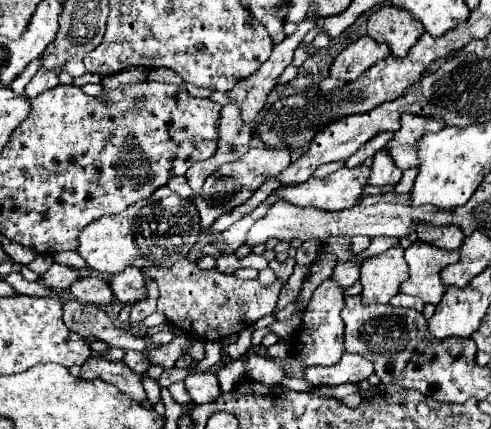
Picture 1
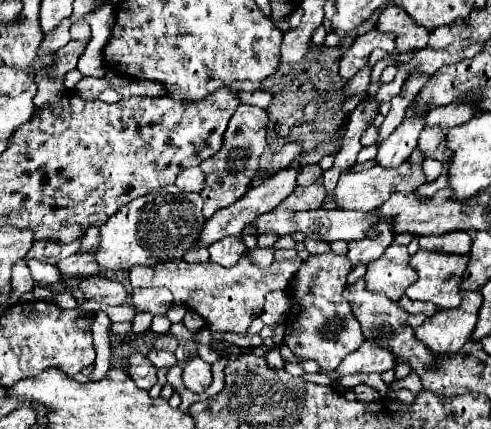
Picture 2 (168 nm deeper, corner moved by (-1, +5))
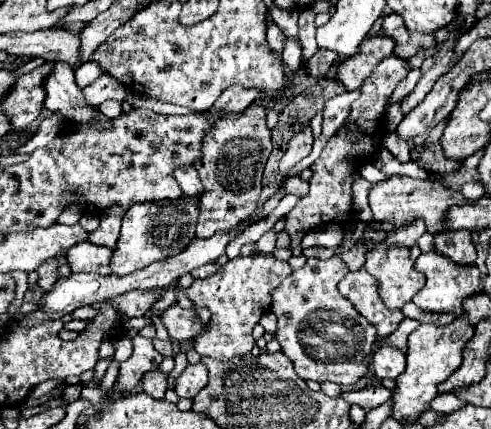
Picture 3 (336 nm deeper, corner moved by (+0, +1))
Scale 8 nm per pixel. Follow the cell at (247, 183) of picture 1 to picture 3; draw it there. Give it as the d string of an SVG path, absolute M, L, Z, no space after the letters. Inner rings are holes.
M306 127L304 131L300 131L298 135L294 135L290 141L288 141L288 149L282 157L282 173L286 175L294 165L298 165L304 157L310 155L312 151L312 131L310 127Z

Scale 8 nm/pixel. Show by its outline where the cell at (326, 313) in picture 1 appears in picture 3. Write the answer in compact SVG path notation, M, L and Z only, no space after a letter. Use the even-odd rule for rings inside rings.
M338 255L326 261L308 259L302 269L292 271L280 287L274 289L272 311L278 317L276 341L304 381L334 381L352 387L368 373L376 331L362 319L354 305L340 295L338 283L346 273L348 265Z

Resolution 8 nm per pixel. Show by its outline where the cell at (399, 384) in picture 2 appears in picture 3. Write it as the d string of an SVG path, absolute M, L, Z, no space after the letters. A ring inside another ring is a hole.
M452 393L436 395L434 401L430 403L430 409L438 411L438 413L450 413L450 411L456 411L458 407L462 407L462 401L456 395L452 395Z

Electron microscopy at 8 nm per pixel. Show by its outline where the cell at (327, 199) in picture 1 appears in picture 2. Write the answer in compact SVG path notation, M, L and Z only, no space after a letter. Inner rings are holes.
M405 161L403 165L399 165L397 169L385 169L385 167L371 167L371 169L363 169L359 173L341 173L341 179L339 179L339 185L335 189L335 201L341 209L353 209L353 211L363 211L363 213L371 213L371 211L377 211L387 199L391 193L395 191L403 191L405 195L407 193L413 193L419 189L419 185L425 183L425 173L421 167L417 165L411 165L409 161Z

